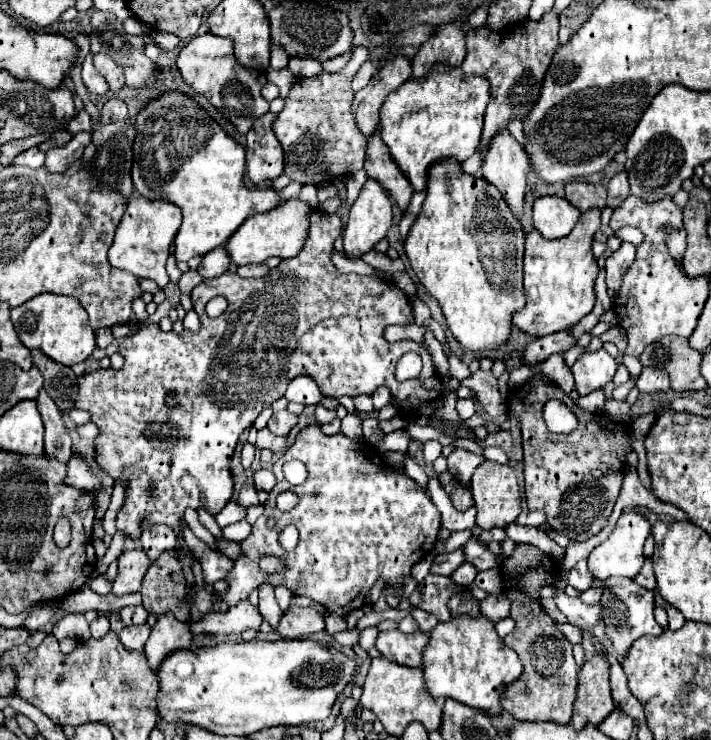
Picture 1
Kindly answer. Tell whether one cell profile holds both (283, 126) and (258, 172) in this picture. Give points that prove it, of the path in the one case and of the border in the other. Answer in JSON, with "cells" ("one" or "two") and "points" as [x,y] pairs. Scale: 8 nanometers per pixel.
{"cells":"two","points":[[277,114],[272,129],[283,149],[285,157],[283,173]]}

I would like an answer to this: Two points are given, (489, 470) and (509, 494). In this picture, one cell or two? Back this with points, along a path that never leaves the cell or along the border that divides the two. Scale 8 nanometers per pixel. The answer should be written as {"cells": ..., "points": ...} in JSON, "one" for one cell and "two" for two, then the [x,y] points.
{"cells":"one","points":[[508,495]]}

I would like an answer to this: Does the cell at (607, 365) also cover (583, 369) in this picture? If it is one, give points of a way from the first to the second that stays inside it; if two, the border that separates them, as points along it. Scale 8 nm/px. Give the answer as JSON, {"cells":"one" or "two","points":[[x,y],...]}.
{"cells":"one","points":[[595,364]]}

